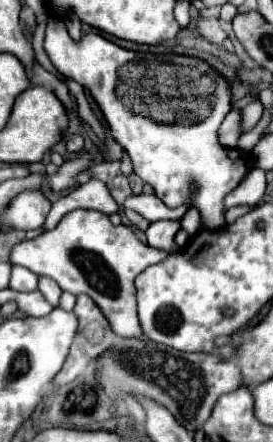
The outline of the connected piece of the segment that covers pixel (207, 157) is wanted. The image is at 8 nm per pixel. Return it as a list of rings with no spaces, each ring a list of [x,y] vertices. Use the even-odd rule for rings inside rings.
[[[49,20],[43,48],[51,58],[53,66],[67,78],[79,82],[81,86],[89,88],[91,96],[99,104],[111,136],[125,148],[125,152],[133,160],[135,174],[153,186],[155,194],[171,208],[179,204],[191,204],[201,212],[201,220],[205,228],[219,230],[225,226],[225,210],[223,198],[227,192],[237,188],[241,180],[253,170],[253,156],[239,148],[225,148],[219,142],[217,130],[231,110],[231,84],[229,80],[219,74],[211,64],[201,58],[193,56],[193,62],[177,64],[177,68],[119,68],[127,62],[129,54],[125,48],[109,42],[107,38],[91,32],[81,38],[79,44],[67,36],[67,28],[61,20]],[[189,182],[199,182],[197,196],[189,192]]]

